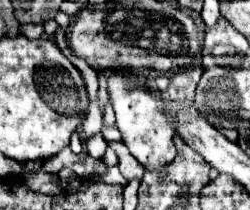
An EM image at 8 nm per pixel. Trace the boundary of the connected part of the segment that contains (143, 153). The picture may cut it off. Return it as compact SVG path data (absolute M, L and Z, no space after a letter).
M111 74L107 80L109 86L109 96L111 96L111 106L117 116L117 128L123 134L123 142L129 148L129 152L145 166L145 170L159 170L163 174L165 162L171 162L177 154L173 138L177 136L177 126L175 122L165 116L165 102L161 98L141 86L141 88L127 88L127 80L123 74Z

